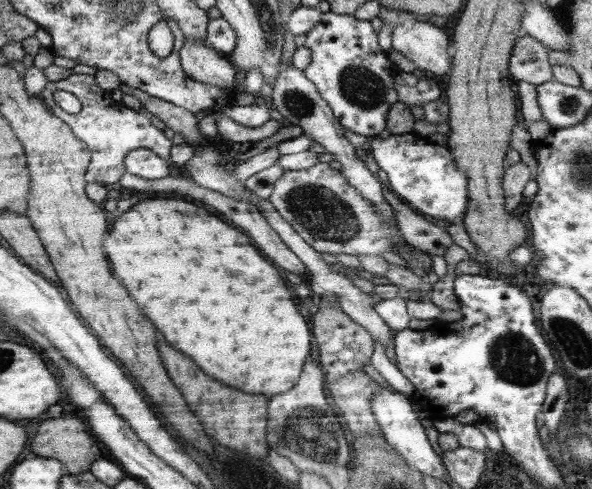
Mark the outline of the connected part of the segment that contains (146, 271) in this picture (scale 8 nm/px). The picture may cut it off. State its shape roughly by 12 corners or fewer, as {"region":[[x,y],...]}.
{"region":[[180,199],[110,261],[224,385],[296,387],[310,329],[246,233]]}

